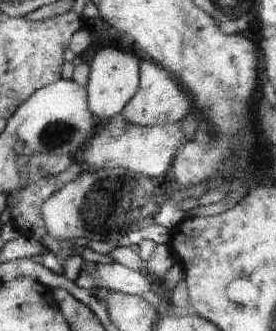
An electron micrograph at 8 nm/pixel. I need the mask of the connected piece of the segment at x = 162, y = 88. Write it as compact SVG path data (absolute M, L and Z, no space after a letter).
M142 58L139 65L139 86L134 97L124 106L120 115L127 121L139 126L164 125L181 122L194 110L191 97L184 93L181 85L164 68L152 60Z

